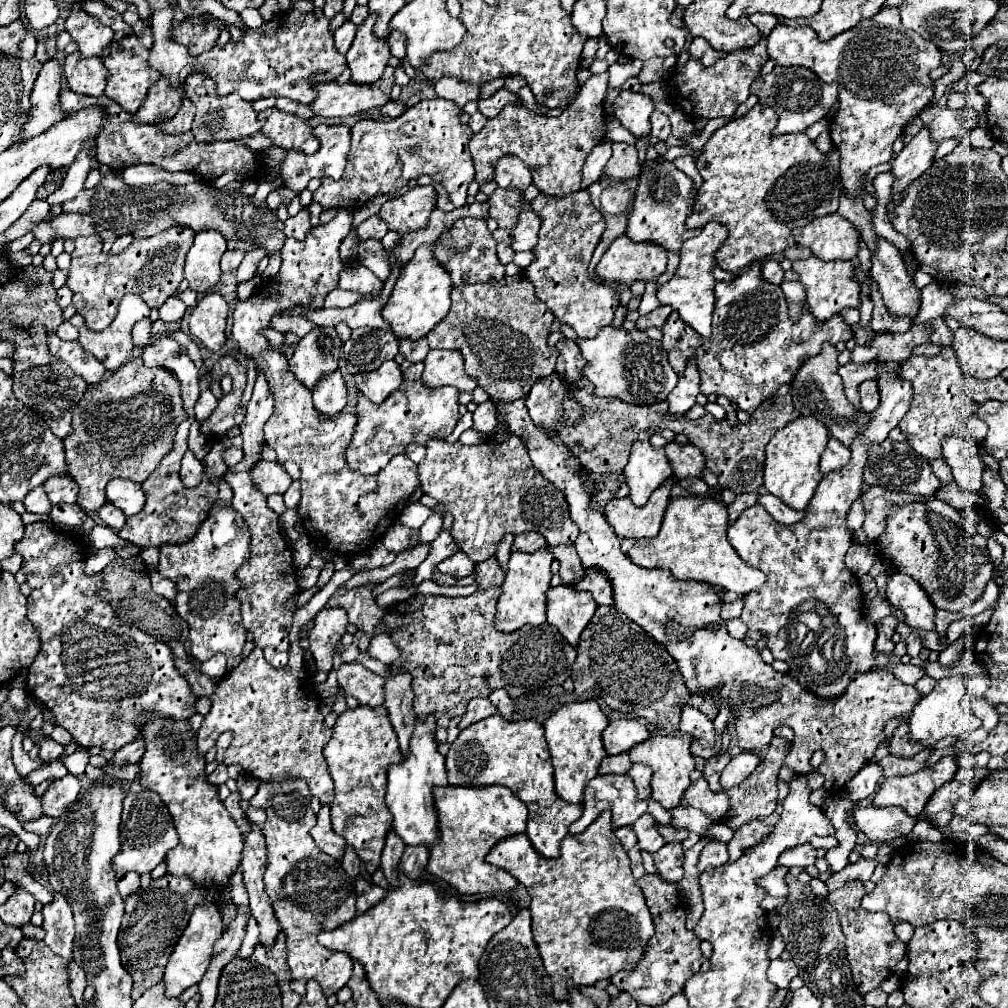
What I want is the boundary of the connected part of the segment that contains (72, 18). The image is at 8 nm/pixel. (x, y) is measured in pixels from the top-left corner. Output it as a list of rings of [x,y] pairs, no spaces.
[[[72,11],[64,21],[64,29],[76,41],[82,57],[106,57],[106,47],[110,47],[110,41],[114,37],[114,31],[110,27],[102,29],[100,21],[86,11]]]

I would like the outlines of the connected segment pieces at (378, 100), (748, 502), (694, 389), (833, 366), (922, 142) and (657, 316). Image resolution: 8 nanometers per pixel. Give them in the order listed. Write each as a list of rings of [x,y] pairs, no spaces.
[[[386,67],[382,77],[370,85],[318,81],[314,83],[314,101],[308,105],[314,115],[322,117],[346,117],[370,107],[382,107],[390,101],[390,89],[394,85],[394,67]]]
[[[750,493],[750,495],[736,495],[736,499],[728,505],[728,521],[736,521],[738,519],[738,515],[744,511],[744,509],[748,509],[748,507],[752,507],[752,505],[756,505],[758,503],[758,493]]]
[[[694,359],[686,361],[686,369],[678,379],[678,385],[668,393],[670,413],[688,413],[690,407],[696,403],[696,395],[700,393],[700,375],[696,369]]]
[[[830,343],[822,345],[822,351],[816,357],[808,359],[806,365],[802,365],[802,369],[798,371],[798,377],[794,379],[794,385],[792,385],[792,399],[794,399],[794,407],[800,411],[800,415],[816,417],[830,429],[832,437],[836,437],[838,441],[842,441],[850,447],[852,439],[858,435],[858,431],[864,429],[870,415],[856,411],[846,401],[844,389],[842,389],[842,379],[838,375],[836,357],[838,357],[838,353],[836,353],[834,345],[830,345]]]
[[[926,125],[920,129],[918,135],[914,135],[914,139],[908,145],[904,145],[904,149],[892,161],[892,173],[896,177],[892,201],[898,201],[898,195],[902,193],[902,189],[910,181],[918,179],[932,165],[936,149],[938,145],[932,143],[930,129]]]
[[[660,305],[660,307],[654,309],[652,313],[648,313],[648,315],[644,315],[644,317],[638,317],[636,329],[640,329],[640,331],[646,331],[646,329],[650,329],[650,327],[662,329],[662,325],[664,325],[666,319],[670,317],[670,313],[672,313],[670,305]]]

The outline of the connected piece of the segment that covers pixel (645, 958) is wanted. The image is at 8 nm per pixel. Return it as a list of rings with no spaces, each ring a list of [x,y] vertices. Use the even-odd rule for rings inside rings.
[[[650,873],[640,877],[636,885],[646,897],[646,905],[652,913],[656,933],[654,937],[650,937],[644,955],[636,963],[636,967],[632,971],[618,971],[610,981],[620,991],[628,991],[638,1003],[656,1007],[660,1003],[666,1003],[674,993],[680,993],[684,983],[694,973],[706,971],[710,967],[710,961],[700,953],[700,939],[686,929],[686,911],[678,895],[678,885]]]

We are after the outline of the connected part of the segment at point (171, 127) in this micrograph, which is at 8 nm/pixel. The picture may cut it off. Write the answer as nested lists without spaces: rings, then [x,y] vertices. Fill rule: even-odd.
[[[184,97],[178,113],[172,117],[170,123],[166,123],[166,133],[186,133],[186,131],[190,131],[192,119],[194,119],[194,105],[188,97]]]

